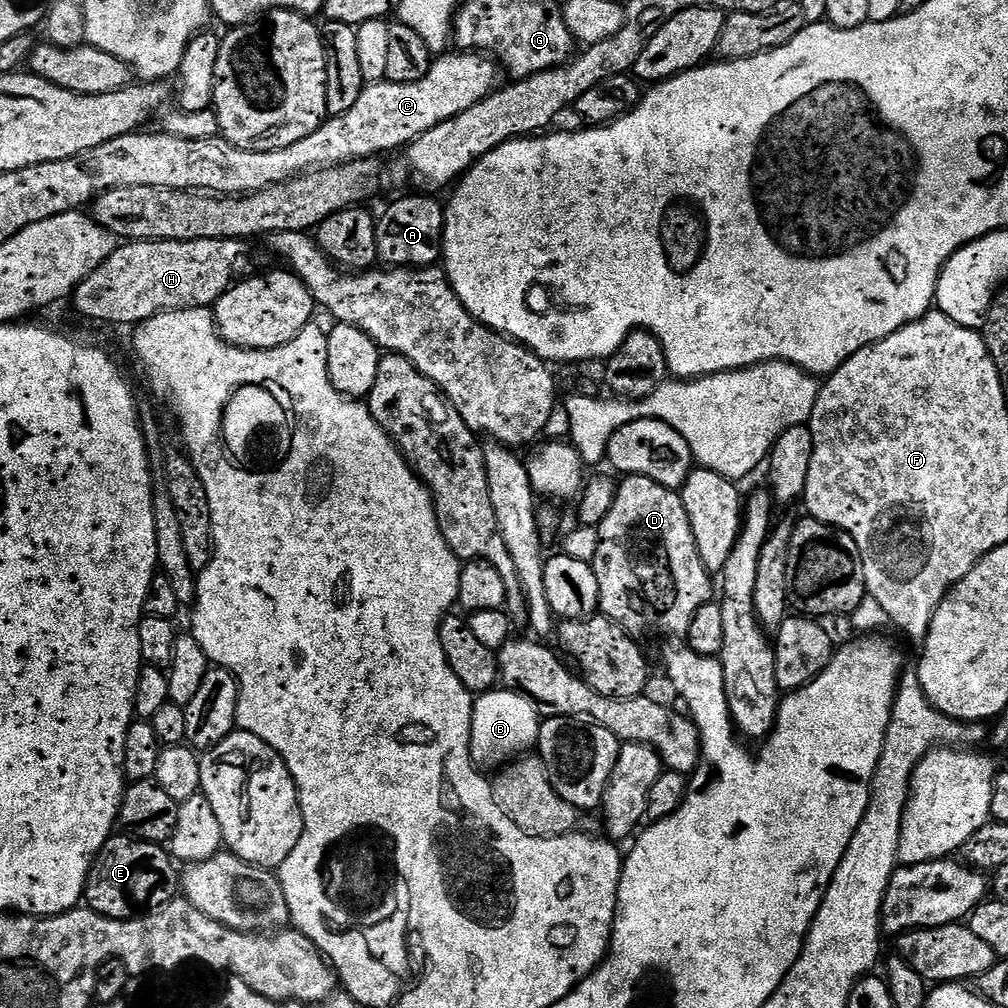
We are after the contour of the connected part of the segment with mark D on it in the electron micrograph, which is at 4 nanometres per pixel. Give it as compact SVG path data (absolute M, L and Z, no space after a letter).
M624 476L616 489L614 506L610 506L610 514L606 514L598 529L600 541L591 566L600 587L599 611L637 638L644 638L647 632L687 637L698 606L713 599L713 577L702 566L702 558L698 558L698 546L694 546L690 518L686 518L679 491L654 482L654 478Z

